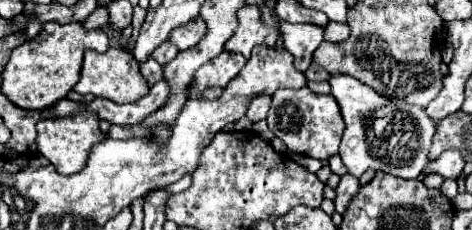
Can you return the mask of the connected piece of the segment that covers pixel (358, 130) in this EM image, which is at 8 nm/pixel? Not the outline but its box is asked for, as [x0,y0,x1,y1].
[330,75,436,179]

